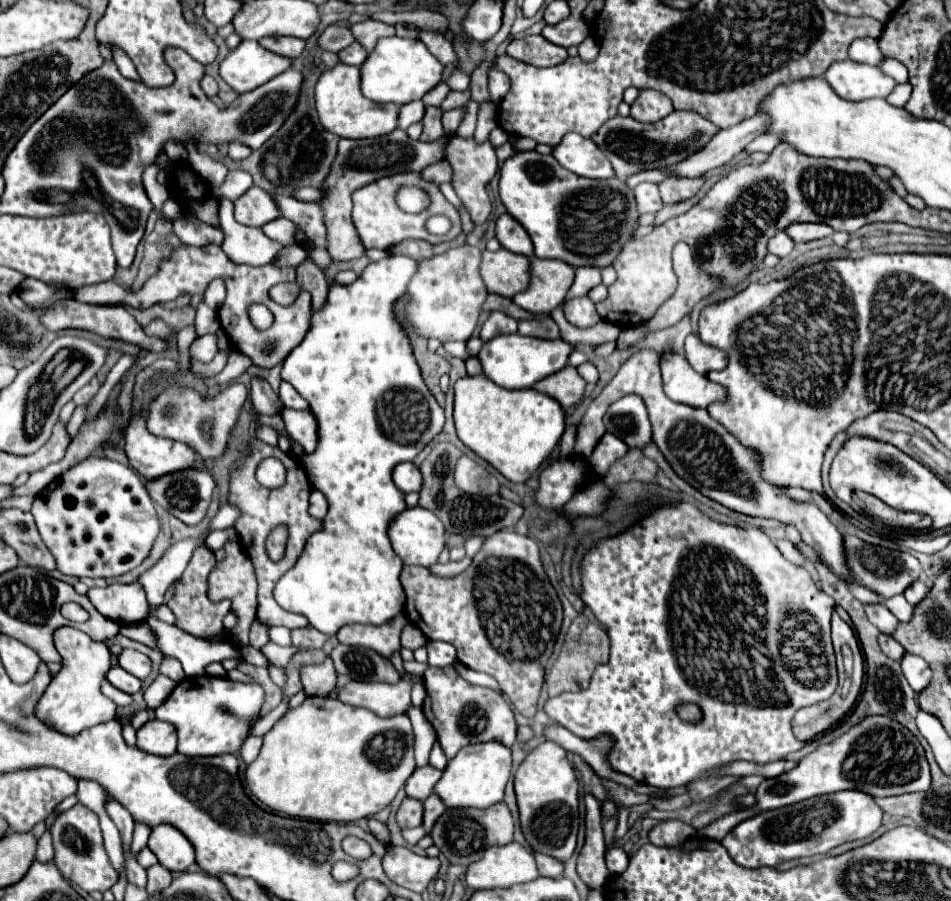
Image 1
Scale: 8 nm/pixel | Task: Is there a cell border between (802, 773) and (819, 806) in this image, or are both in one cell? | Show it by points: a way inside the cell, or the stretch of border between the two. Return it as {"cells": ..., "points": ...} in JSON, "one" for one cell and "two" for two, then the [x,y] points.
{"cells":"two","points":[[739,824],[757,815],[759,812],[779,809],[780,807],[804,802],[806,799],[817,796],[831,795],[838,791],[863,791],[874,797]]}

